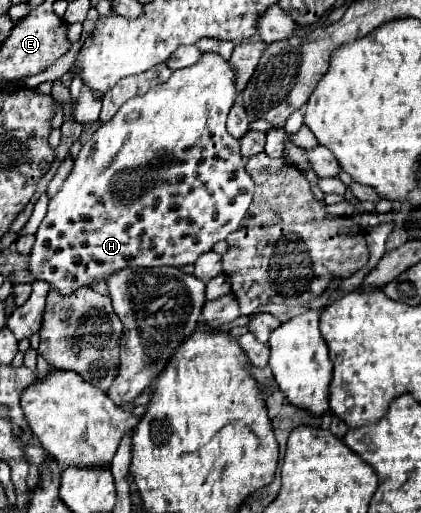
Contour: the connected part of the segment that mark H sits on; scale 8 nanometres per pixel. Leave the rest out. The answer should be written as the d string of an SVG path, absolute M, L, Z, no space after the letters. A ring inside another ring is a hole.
M208 51L208 53L202 53L198 63L194 63L192 67L176 69L168 81L152 87L142 97L130 99L126 105L120 107L120 111L108 123L102 123L96 129L96 133L92 135L92 139L88 143L84 143L80 155L74 161L72 173L64 181L62 189L50 199L48 213L38 227L36 243L34 243L34 249L30 255L30 267L28 267L36 275L36 279L44 279L54 289L58 289L62 295L68 295L70 291L74 291L82 285L88 285L94 279L104 279L106 275L110 275L110 271L116 271L118 267L158 267L158 265L182 267L186 263L194 263L198 259L198 255L210 251L214 243L224 241L232 231L236 231L240 227L240 221L246 215L246 211L252 203L252 195L254 195L254 183L244 169L244 159L240 155L240 143L226 131L226 117L228 117L228 111L232 109L236 97L238 97L238 87L236 87L234 67L220 53ZM136 185L142 187L142 193L138 197L132 197Z

